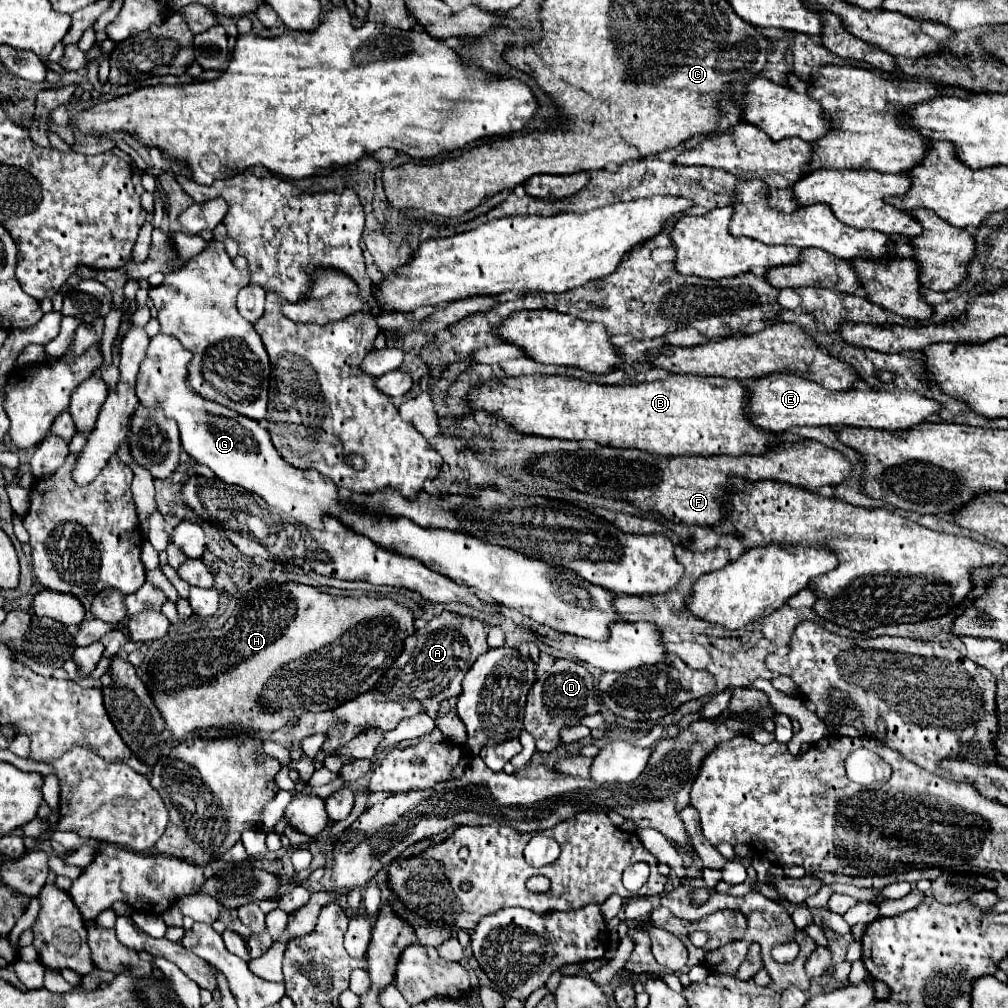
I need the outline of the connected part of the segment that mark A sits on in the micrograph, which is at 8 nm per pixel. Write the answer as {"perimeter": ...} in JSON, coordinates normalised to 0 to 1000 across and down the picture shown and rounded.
{"perimeter":[[[439,605],[422,623],[414,625],[412,631],[402,635],[402,643],[394,657],[380,669],[370,685],[358,688],[350,696],[342,696],[334,704],[316,708],[299,708],[291,722],[291,734],[299,734],[313,726],[324,726],[326,734],[318,740],[322,748],[330,748],[338,738],[346,736],[354,728],[366,722],[378,722],[380,726],[390,724],[396,714],[424,706],[434,710],[434,700],[439,694],[453,692],[457,688],[457,675],[469,661],[475,649],[483,647],[483,621],[477,615]]]}

